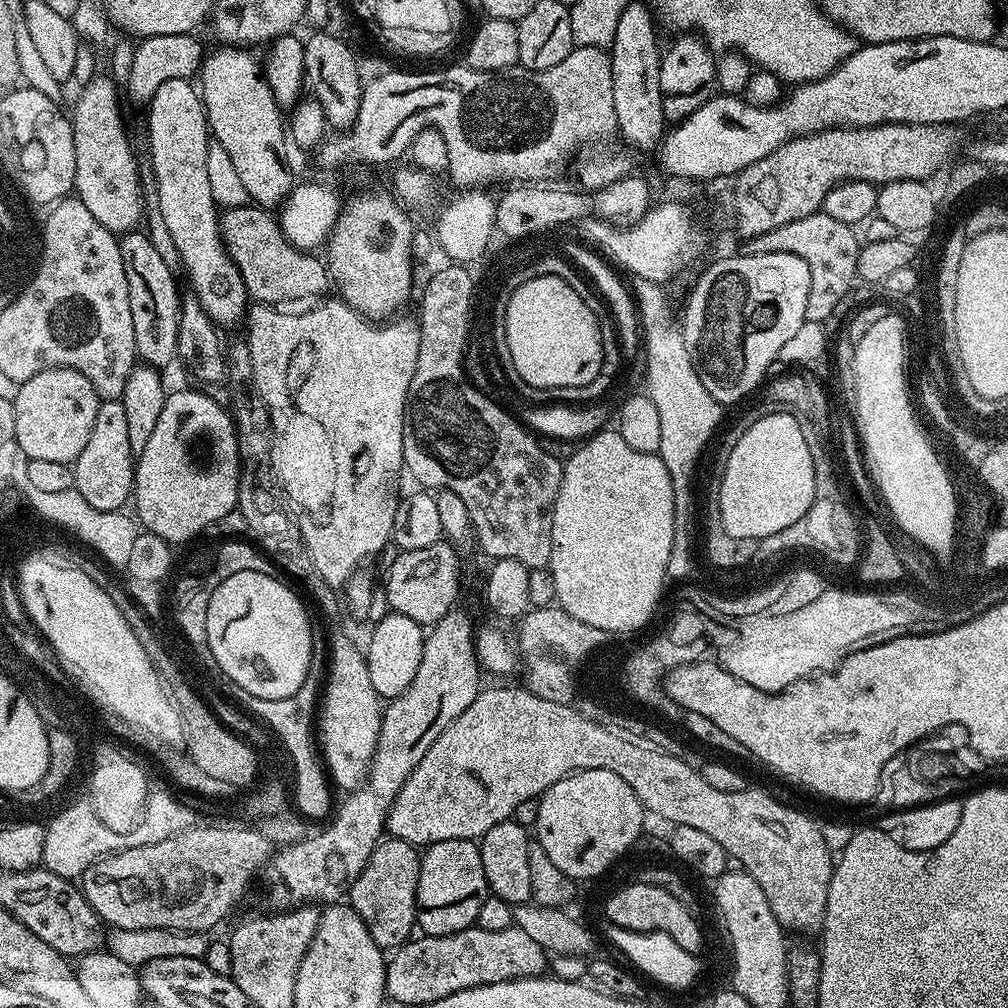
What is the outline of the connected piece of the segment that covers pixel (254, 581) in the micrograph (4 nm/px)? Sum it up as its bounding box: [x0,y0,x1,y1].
[206,575,314,700]

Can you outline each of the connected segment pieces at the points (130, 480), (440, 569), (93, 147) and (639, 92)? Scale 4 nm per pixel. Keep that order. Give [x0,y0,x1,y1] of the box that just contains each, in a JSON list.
[[74,400,135,512],[383,542,460,626],[70,74,142,234],[610,2,666,148]]

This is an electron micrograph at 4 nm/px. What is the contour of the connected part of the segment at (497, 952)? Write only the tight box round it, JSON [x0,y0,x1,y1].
[384,926,550,1006]

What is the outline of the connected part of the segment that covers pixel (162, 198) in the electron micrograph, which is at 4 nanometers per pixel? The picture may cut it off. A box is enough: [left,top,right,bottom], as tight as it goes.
[146,78,250,326]

